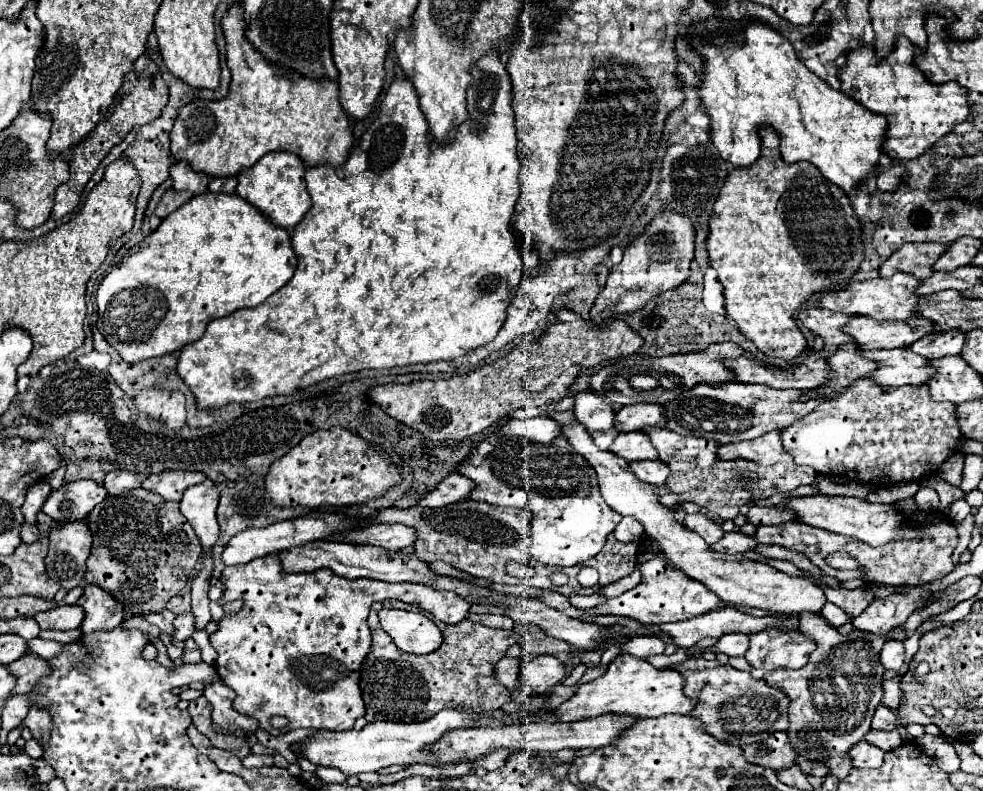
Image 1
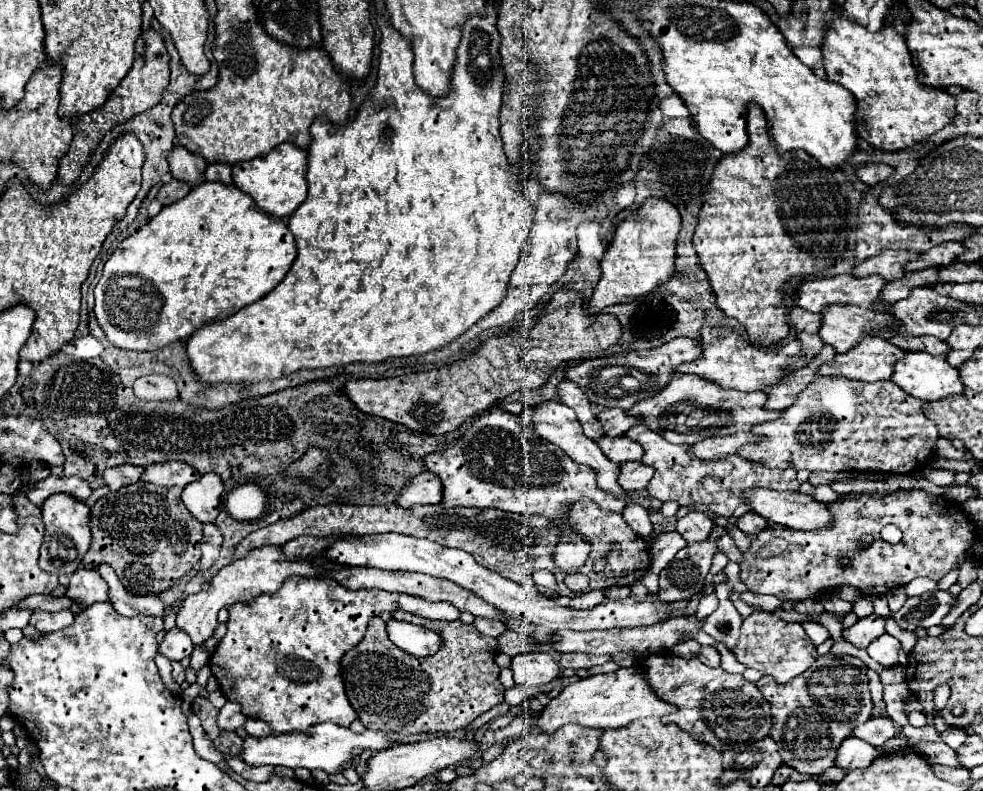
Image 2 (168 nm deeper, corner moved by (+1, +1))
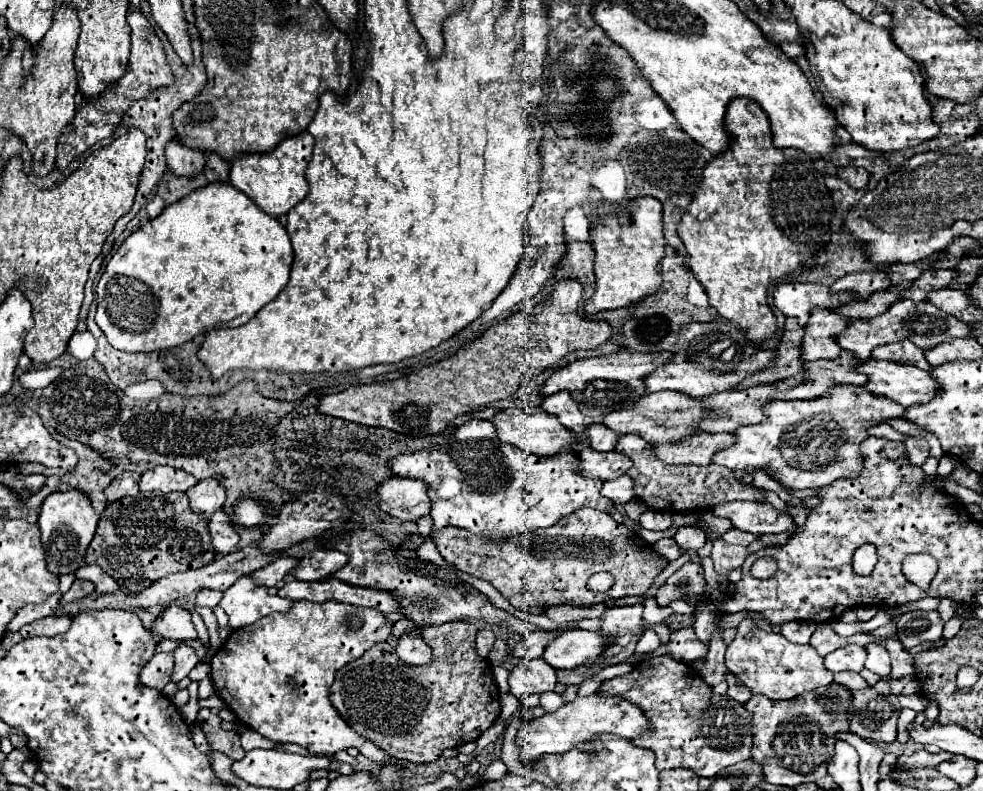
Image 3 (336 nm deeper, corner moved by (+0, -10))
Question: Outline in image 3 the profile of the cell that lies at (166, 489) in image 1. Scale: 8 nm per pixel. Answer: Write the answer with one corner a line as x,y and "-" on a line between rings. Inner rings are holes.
173,467
149,469
139,479
141,491
163,491
163,493
187,491
195,483
197,483
197,479
193,475
189,475
189,473
181,471
181,469
173,469

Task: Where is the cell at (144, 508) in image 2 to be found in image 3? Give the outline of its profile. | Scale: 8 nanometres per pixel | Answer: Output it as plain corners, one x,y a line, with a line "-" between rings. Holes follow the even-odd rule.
139,493
135,497
123,497
119,501
113,501
107,505
107,509
101,513
97,533
85,553
87,563
97,565
107,571
115,581
119,581
119,587
125,591
143,591
153,581
157,581
163,575
199,569
215,559
215,547
211,545
211,535
207,529
207,517
199,517
199,513
191,511
187,495
185,493

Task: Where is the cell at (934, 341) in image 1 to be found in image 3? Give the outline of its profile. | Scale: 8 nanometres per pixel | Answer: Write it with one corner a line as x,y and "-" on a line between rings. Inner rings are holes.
899,341
899,343
891,343
891,345
881,345
879,349
875,349
875,353
871,353
873,359
889,359
889,361
899,361
899,363
909,363
909,365
917,365
923,371
929,371
931,365
927,363
923,349
919,349
917,345
911,345
911,341

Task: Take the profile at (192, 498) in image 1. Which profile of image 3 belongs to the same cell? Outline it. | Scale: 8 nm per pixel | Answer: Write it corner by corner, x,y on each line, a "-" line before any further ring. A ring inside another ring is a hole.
211,477
199,481
195,487
185,491
195,513
211,517
225,503
225,489

